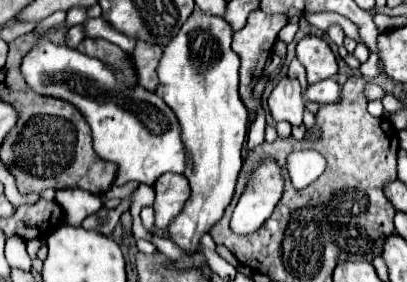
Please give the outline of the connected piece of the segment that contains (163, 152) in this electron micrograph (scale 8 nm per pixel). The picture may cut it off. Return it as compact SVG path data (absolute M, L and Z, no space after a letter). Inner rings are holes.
M50 40L38 42L26 54L22 60L22 74L34 92L68 100L80 108L92 128L96 154L118 164L116 186L130 180L152 186L164 172L184 174L186 150L180 138L178 118L154 92L144 90L140 84L134 88L120 88L114 82L110 66L74 48L56 46Z

